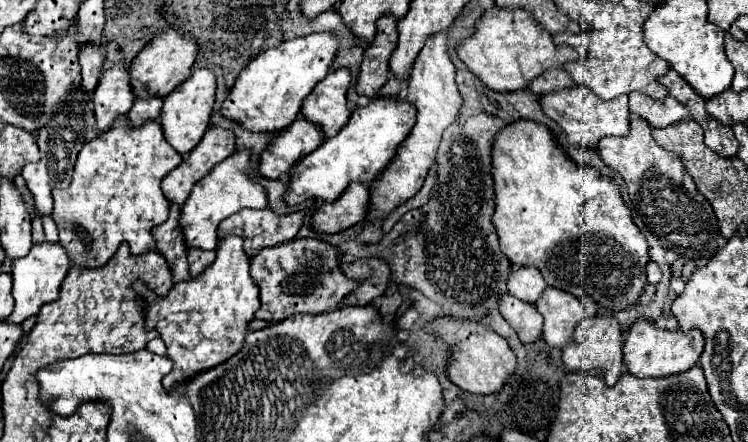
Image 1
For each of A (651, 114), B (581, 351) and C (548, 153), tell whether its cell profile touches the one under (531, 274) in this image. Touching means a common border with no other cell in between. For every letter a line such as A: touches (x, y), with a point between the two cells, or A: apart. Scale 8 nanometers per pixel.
A: apart
B: apart
C: touches (538, 271)

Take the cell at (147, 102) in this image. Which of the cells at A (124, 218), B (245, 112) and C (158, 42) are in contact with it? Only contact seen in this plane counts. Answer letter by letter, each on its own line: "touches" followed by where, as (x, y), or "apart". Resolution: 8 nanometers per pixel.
A: touches (142, 122)
B: apart
C: touches (153, 93)

